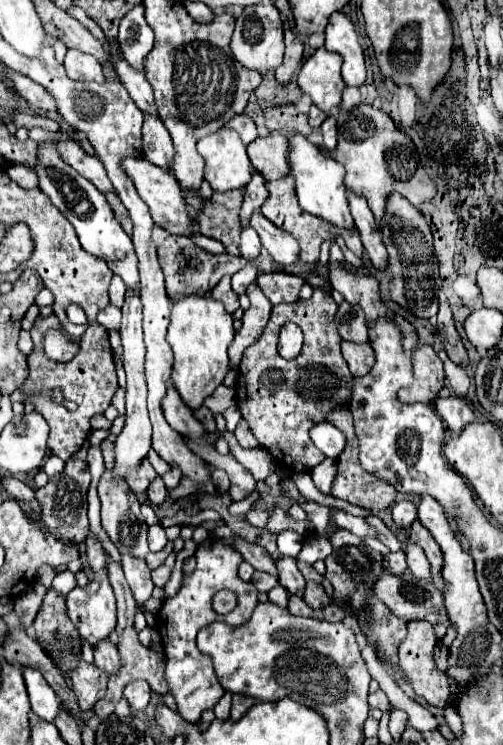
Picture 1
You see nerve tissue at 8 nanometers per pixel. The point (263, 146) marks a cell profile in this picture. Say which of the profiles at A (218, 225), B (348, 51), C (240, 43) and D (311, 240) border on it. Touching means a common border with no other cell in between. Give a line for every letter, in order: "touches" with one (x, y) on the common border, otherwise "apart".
A: apart
B: apart
C: apart
D: touches (278, 178)

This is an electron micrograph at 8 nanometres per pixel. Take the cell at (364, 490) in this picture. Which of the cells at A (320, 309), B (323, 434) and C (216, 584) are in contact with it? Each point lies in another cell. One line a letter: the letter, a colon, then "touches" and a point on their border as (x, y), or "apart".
A: touches (330, 411)
B: touches (342, 433)
C: apart

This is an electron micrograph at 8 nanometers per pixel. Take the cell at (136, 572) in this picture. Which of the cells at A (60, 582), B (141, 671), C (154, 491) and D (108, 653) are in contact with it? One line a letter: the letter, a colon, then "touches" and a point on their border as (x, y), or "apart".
A: apart
B: touches (127, 583)
C: apart
D: apart

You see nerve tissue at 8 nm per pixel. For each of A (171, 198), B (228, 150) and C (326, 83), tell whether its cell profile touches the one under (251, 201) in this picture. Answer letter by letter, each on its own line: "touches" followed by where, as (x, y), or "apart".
A: apart
B: touches (250, 179)
C: apart

